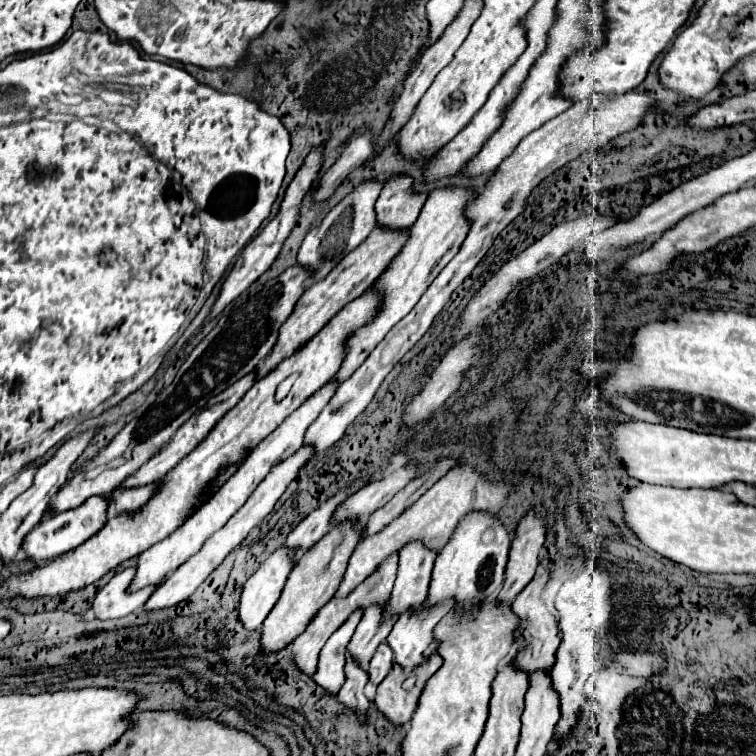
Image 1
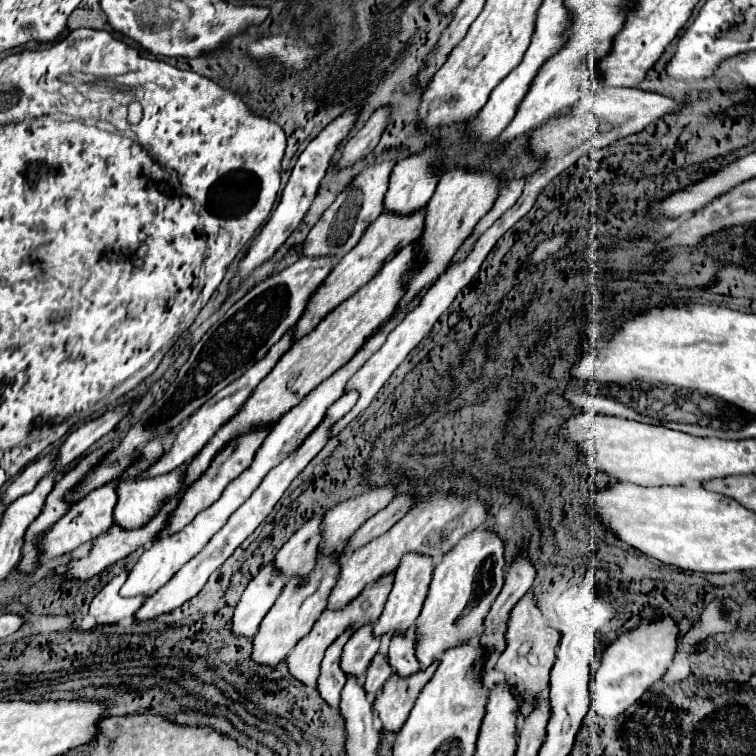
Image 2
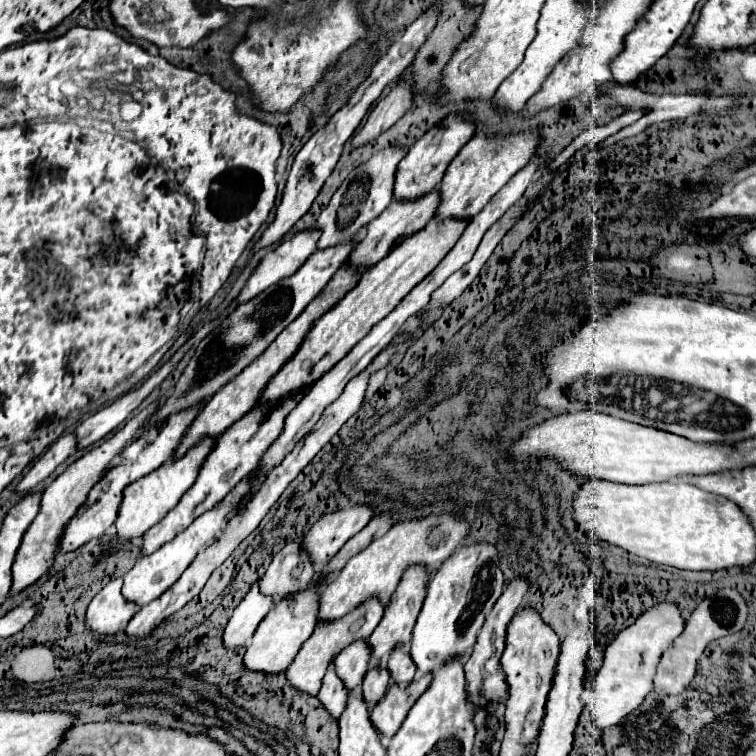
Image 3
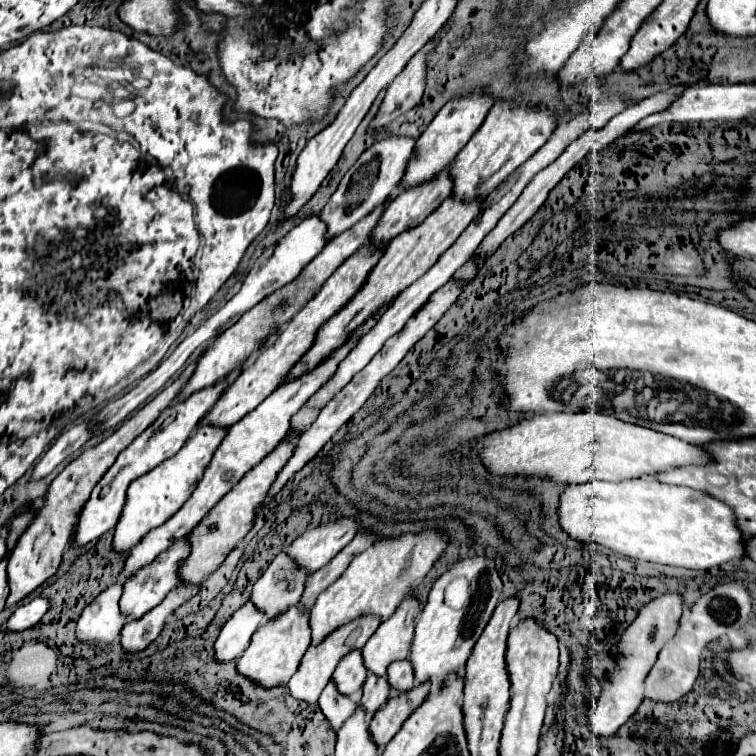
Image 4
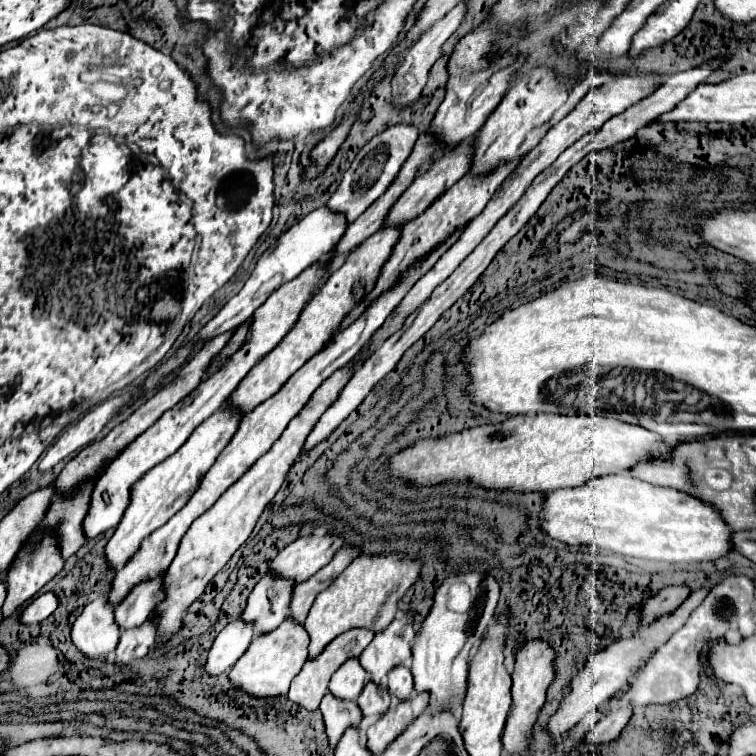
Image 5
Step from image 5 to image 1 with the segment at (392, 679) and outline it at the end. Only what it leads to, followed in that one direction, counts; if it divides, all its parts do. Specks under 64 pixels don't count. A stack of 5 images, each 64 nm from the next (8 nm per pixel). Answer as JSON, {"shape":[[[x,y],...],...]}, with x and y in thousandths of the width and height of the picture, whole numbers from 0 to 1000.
{"shape":[[[593,799],[587,804],[577,804],[571,815],[561,815],[561,804],[550,810],[550,815],[534,815],[534,820],[524,820],[519,836],[513,839],[513,854],[521,862],[521,878],[532,881],[534,889],[558,878],[558,862],[571,849],[574,828],[593,812]]]}

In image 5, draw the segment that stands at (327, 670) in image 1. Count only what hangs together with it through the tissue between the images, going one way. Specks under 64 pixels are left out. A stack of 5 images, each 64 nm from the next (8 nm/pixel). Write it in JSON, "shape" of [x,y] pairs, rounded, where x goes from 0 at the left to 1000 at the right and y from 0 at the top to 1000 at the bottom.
{"shape":[[[429,921],[423,931],[423,942],[429,944],[429,958],[431,958],[431,971],[437,979],[439,992],[444,992],[444,984],[450,981],[452,971],[460,963],[474,963],[479,955],[479,942],[471,929],[458,929],[458,926],[439,926],[439,921]]]}

